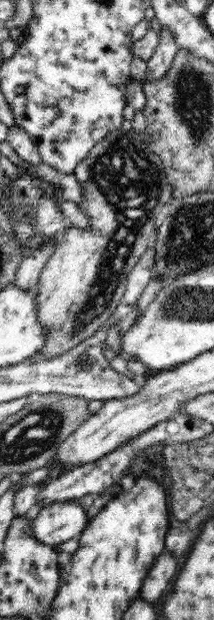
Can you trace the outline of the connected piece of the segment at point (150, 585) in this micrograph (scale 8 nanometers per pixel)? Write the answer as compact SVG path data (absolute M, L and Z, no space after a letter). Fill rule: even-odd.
M161 553L155 559L147 579L142 583L141 593L143 593L143 598L147 602L153 603L165 591L169 581L175 577L177 569L179 569L179 557L173 555L173 553Z

